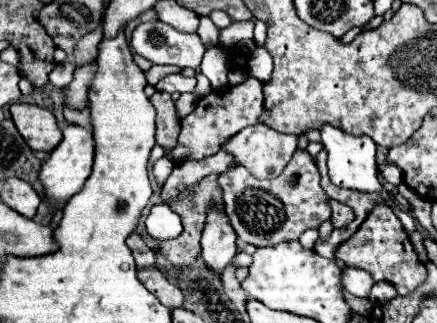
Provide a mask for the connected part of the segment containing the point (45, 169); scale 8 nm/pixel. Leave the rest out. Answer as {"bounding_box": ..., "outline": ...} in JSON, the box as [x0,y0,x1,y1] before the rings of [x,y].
{"bounding_box":[40,124,94,200],"outline":[[[68,124],[64,128],[64,140],[54,148],[48,156],[48,160],[42,164],[40,170],[40,182],[44,184],[44,190],[48,198],[52,200],[68,200],[80,188],[84,186],[86,178],[92,172],[92,160],[94,160],[94,134],[92,130],[86,130],[78,124]]]}

